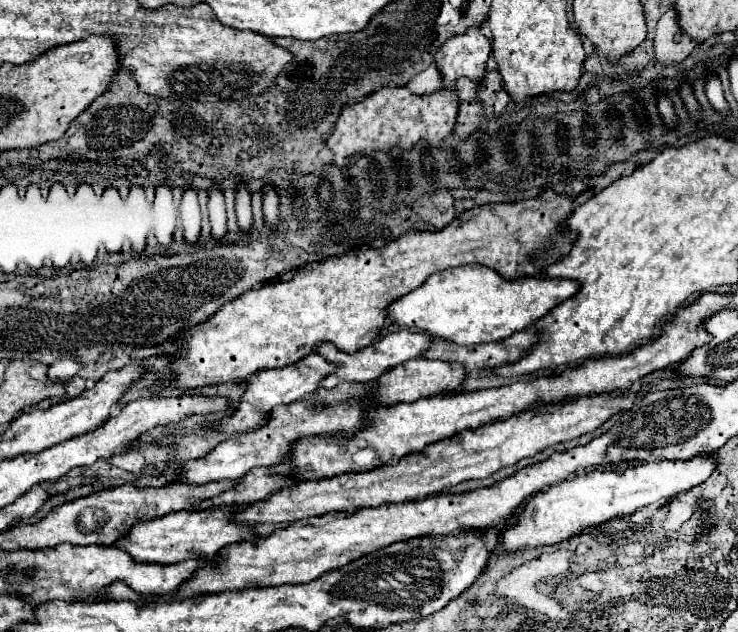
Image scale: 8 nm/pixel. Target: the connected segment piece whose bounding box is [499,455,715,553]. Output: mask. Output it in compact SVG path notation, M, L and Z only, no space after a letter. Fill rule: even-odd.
M697 455L689 461L643 463L627 469L625 473L591 471L573 479L565 479L559 485L553 485L547 491L539 491L537 495L533 495L517 515L517 523L509 525L505 531L499 533L499 545L507 553L515 553L521 549L547 547L567 541L569 537L603 521L609 521L619 515L631 515L641 507L669 499L681 491L703 483L705 477L711 475L713 467L715 463L709 455Z

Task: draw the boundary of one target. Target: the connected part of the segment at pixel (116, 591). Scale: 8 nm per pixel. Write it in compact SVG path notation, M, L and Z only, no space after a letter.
M115 581L113 585L107 587L107 593L103 595L105 601L119 601L119 599L129 599L129 601L145 601L139 593L129 589L129 585L123 585L123 581Z

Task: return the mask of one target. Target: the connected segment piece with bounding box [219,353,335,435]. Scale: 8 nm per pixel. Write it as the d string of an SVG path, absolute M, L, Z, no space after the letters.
M311 353L311 355L303 357L301 361L297 361L293 365L287 365L287 367L261 369L257 375L253 375L253 377L247 379L243 397L239 401L239 409L235 409L233 415L229 415L229 417L223 417L219 421L219 427L227 429L229 435L233 435L233 433L245 433L249 429L255 429L255 427L259 427L265 421L265 417L269 415L269 411L273 407L277 407L277 405L289 405L293 401L299 401L307 393L313 393L319 387L319 381L325 375L333 373L333 371L335 371L333 365L327 363L323 357L319 357L317 353Z

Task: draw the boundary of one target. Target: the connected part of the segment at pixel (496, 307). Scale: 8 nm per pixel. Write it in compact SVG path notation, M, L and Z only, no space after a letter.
M467 265L433 273L419 289L389 303L387 317L395 325L457 345L491 343L511 337L515 331L527 329L541 315L547 315L555 305L577 293L577 287L579 285L569 279L523 277L509 281L489 267Z

